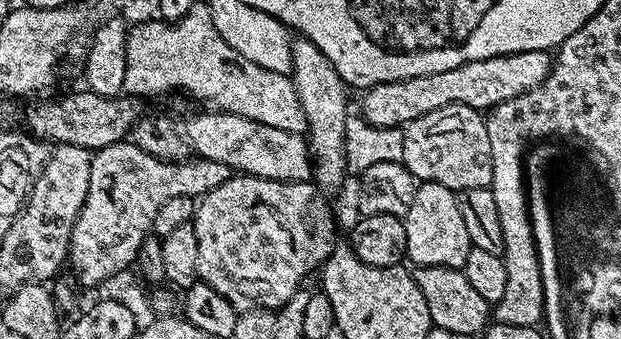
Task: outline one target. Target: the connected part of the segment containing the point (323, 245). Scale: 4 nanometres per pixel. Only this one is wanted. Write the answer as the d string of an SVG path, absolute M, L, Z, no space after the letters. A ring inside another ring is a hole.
M232 175L229 180L225 181L212 191L202 194L197 202L194 211L194 220L192 222L196 231L196 243L200 246L200 267L198 268L198 280L208 283L212 291L220 291L228 303L239 313L248 313L253 309L281 309L284 303L296 290L303 288L306 276L310 272L317 270L326 264L330 258L330 252L334 250L336 238L334 238L334 213L330 210L330 205L326 202L327 194L313 180L308 181L273 181L263 177L248 177L245 175Z

